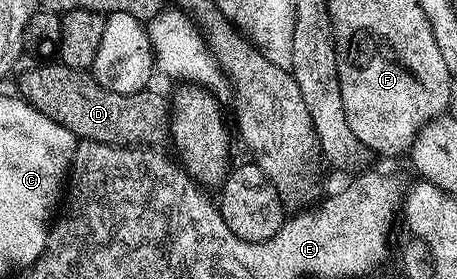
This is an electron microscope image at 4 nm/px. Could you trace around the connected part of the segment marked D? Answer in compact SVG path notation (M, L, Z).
M35 64L32 70L27 70L19 78L18 97L24 98L33 108L37 108L49 120L57 120L69 132L75 134L76 139L84 142L104 142L110 146L135 146L143 144L147 137L166 123L169 118L169 102L162 98L152 88L144 88L136 94L122 94L109 92L97 84L97 80L90 74L81 70L74 70L62 64Z

